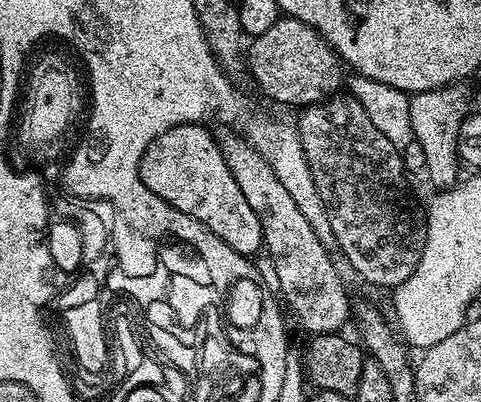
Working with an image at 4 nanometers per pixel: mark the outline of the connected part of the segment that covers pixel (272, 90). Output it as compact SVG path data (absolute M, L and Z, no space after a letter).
M282 17L264 33L252 36L247 47L247 71L257 87L269 99L304 109L312 103L322 103L342 90L343 64L333 52L333 46L311 25L298 19Z

